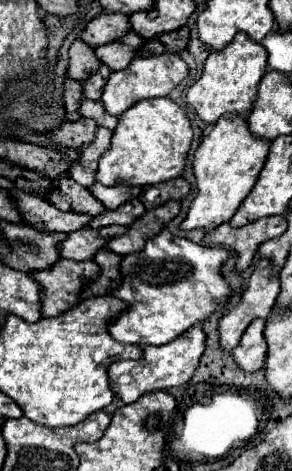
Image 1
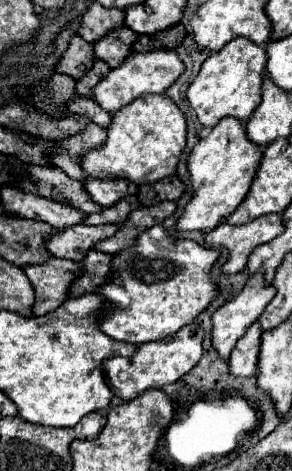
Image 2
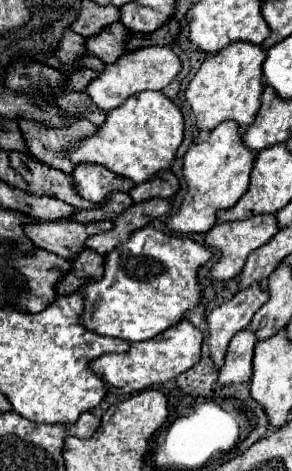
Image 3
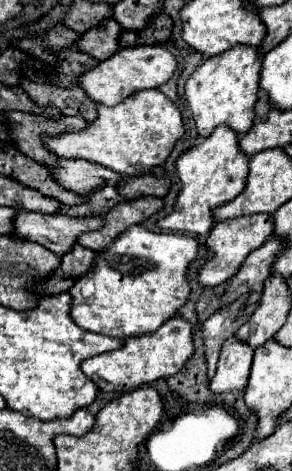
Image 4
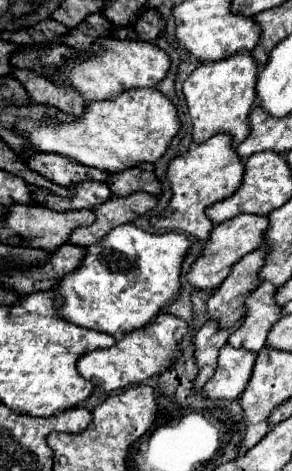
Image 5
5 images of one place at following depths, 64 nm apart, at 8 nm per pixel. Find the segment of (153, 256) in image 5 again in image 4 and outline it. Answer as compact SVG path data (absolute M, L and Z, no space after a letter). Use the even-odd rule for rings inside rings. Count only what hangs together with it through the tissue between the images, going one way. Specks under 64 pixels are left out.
M132 226L124 234L120 234L106 250L98 252L94 260L94 270L86 276L78 278L76 284L70 288L72 294L72 318L74 322L96 334L114 336L114 338L130 338L130 336L144 336L156 332L168 318L174 318L176 312L188 302L190 284L188 284L188 266L198 260L206 258L206 248L202 248L192 236L186 234L172 234L172 232L150 232L144 226Z

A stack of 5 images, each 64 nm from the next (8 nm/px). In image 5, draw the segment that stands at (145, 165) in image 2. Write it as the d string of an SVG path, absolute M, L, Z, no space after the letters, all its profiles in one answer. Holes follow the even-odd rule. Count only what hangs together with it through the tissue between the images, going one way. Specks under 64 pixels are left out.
M136 88L136 90L128 90L122 96L118 96L116 100L104 100L104 102L92 102L88 104L88 112L80 118L76 118L76 122L70 124L34 124L32 120L20 120L20 124L16 126L20 128L18 134L26 136L32 146L40 152L50 152L50 154L60 154L66 158L72 158L84 166L94 166L106 172L122 172L126 168L134 168L140 166L144 162L154 164L158 158L162 158L172 142L172 138L180 132L180 120L178 120L178 112L176 106L156 88Z

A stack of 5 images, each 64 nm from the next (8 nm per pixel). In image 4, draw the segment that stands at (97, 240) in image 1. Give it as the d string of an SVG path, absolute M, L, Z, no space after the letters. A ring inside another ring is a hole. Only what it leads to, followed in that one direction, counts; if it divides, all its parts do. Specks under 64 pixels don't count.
M20 210L14 220L14 236L36 242L62 256L74 248L80 232L90 232L92 228L100 228L100 224L104 224L104 220L98 216L68 218L64 214L38 214Z

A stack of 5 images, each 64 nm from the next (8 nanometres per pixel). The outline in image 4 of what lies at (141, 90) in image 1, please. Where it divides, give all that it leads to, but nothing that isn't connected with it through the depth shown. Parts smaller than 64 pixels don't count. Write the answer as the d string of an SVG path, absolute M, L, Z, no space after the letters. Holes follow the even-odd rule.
M136 46L136 48L124 48L118 50L112 58L100 62L96 68L88 70L80 78L80 86L84 92L102 106L116 106L122 100L126 100L130 94L138 90L148 90L148 88L160 88L166 84L172 74L176 72L176 58L172 52L168 52L164 46Z

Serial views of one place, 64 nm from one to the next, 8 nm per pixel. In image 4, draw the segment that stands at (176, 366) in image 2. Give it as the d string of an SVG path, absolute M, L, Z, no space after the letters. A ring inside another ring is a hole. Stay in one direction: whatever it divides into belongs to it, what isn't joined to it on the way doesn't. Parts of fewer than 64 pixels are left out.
M176 316L174 320L168 320L160 330L156 330L148 336L128 338L120 350L104 352L104 354L84 360L82 370L90 380L100 384L100 390L130 392L142 384L150 384L154 380L174 376L178 372L178 368L184 366L184 362L188 362L194 356L192 340L194 340L194 332L192 332L190 322Z

